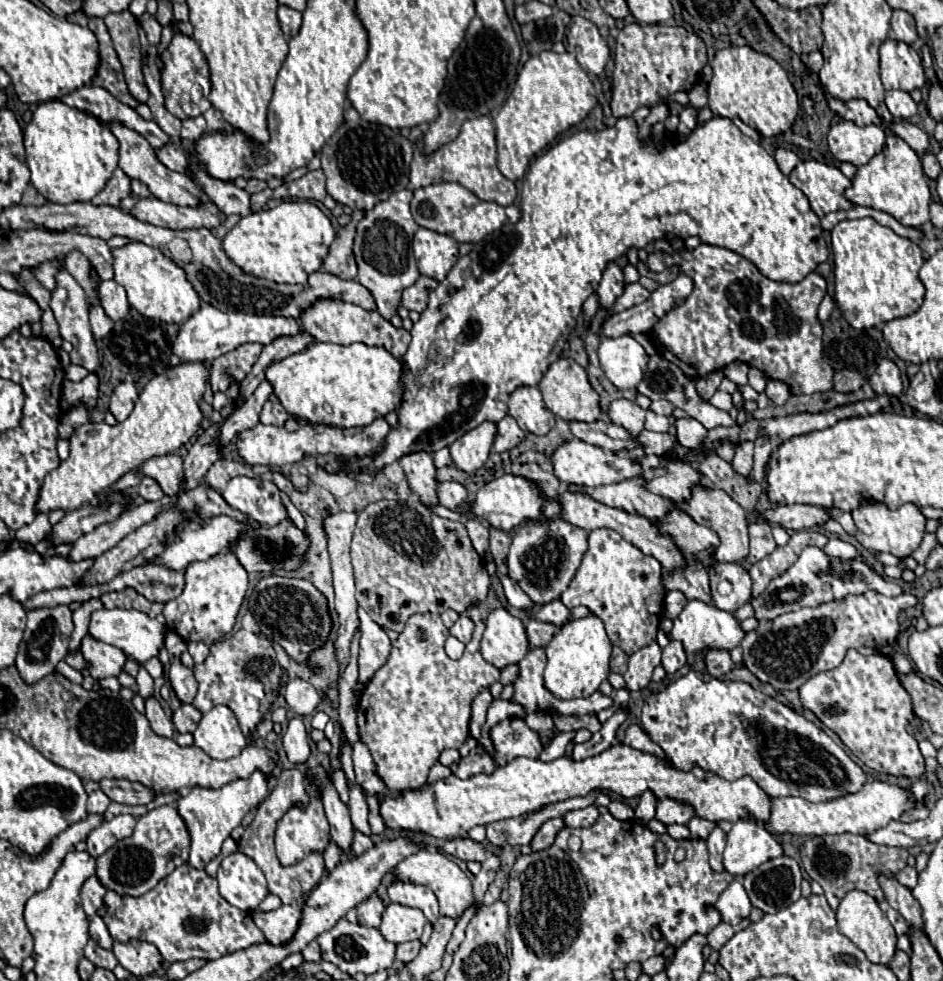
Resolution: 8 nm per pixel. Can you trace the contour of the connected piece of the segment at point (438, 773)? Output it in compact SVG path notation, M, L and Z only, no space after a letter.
M435 763L435 765L431 767L431 771L429 771L427 785L429 785L429 783L435 783L437 779L445 779L445 777L449 777L449 775L451 775L451 769L449 769L449 767L445 767L445 765L441 765L441 763Z

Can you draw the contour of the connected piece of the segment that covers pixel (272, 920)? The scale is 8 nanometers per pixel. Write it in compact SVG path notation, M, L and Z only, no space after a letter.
M281 905L269 913L251 913L251 917L269 943L285 945L297 933L297 927L301 923L301 907Z

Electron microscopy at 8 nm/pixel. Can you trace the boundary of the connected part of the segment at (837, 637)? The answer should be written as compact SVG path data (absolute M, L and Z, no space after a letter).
M867 591L865 595L847 595L845 599L821 603L819 607L803 607L795 613L779 615L773 621L761 621L761 627L757 631L747 633L745 639L741 641L743 663L761 683L771 683L777 691L799 689L813 675L841 665L849 649L859 649L859 647L881 649L885 645L891 645L899 633L900 612L917 603L919 603L918 599L911 594L903 593L897 597L885 597L877 591Z

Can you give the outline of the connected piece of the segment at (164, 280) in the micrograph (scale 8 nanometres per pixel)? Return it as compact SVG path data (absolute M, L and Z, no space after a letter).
M129 243L125 247L113 249L115 261L115 281L127 291L127 299L131 307L135 307L141 315L165 323L183 323L187 321L201 305L201 297L195 287L189 283L185 271L173 263L173 259L165 257L159 249L153 249L145 243Z

